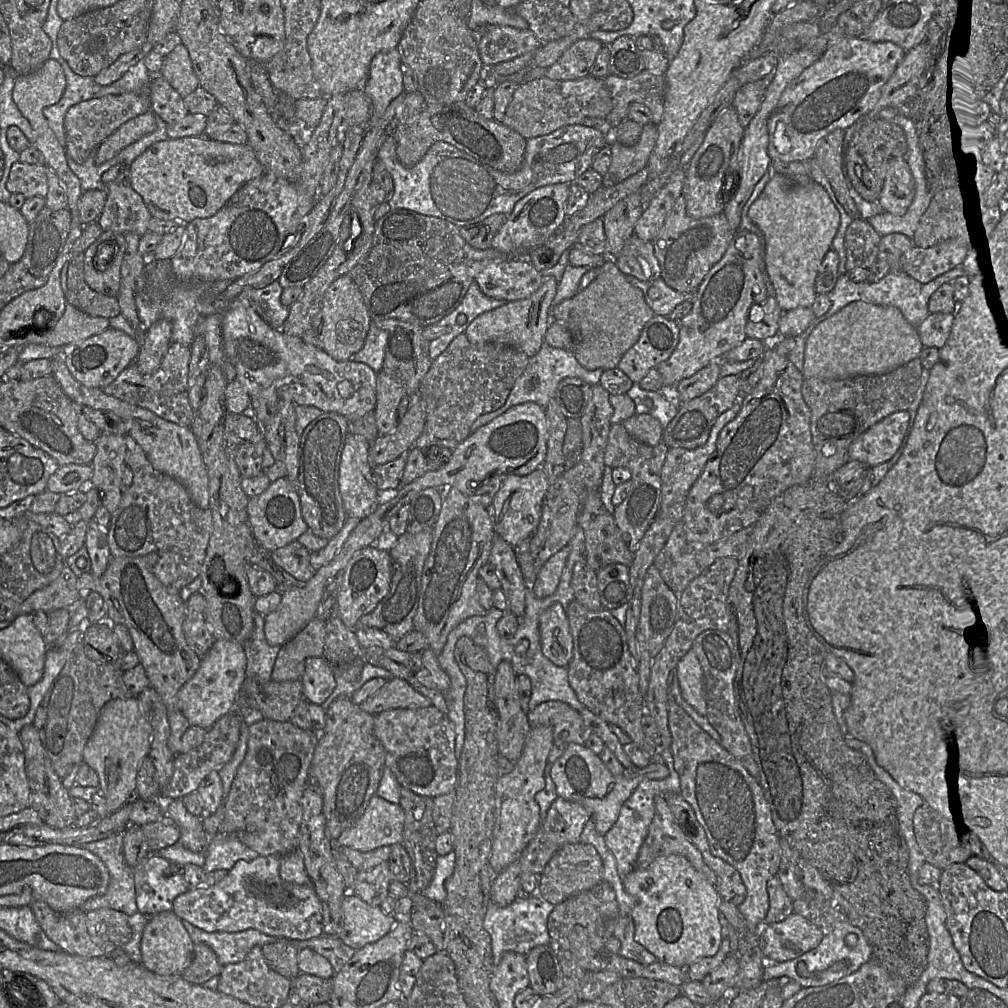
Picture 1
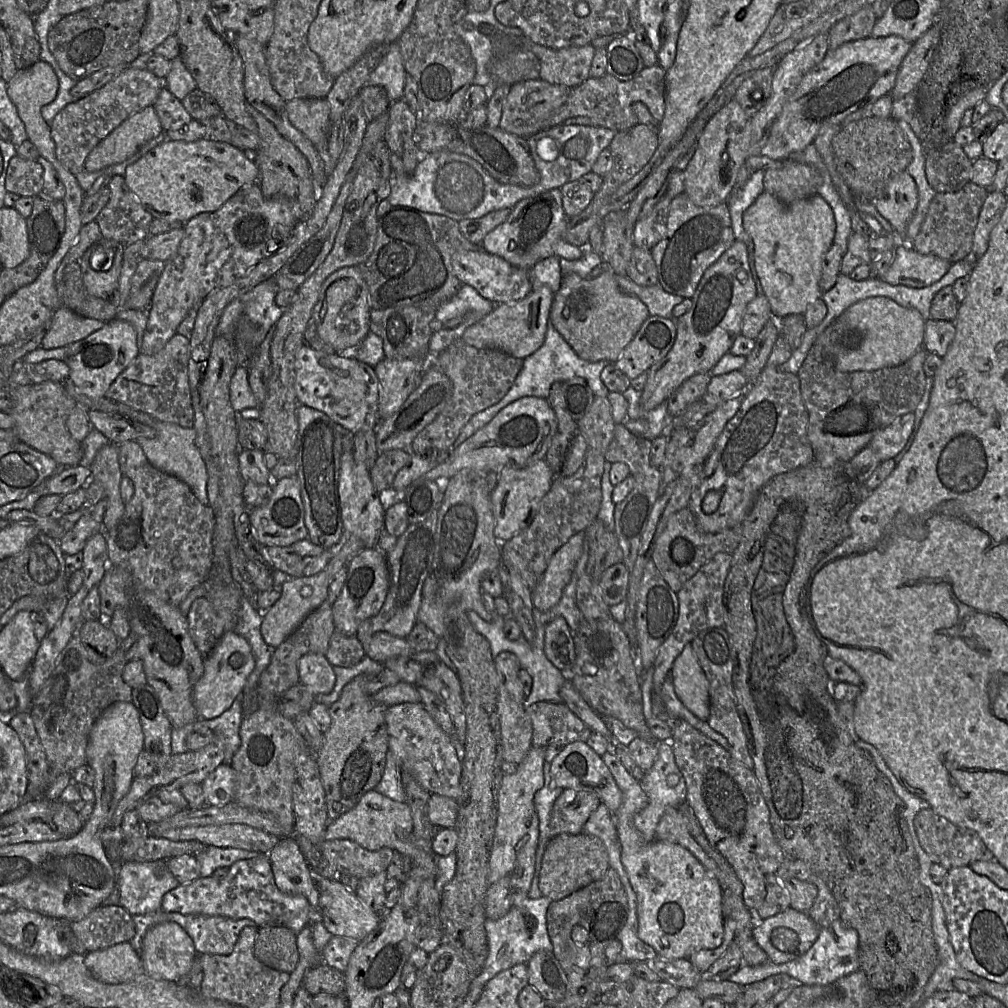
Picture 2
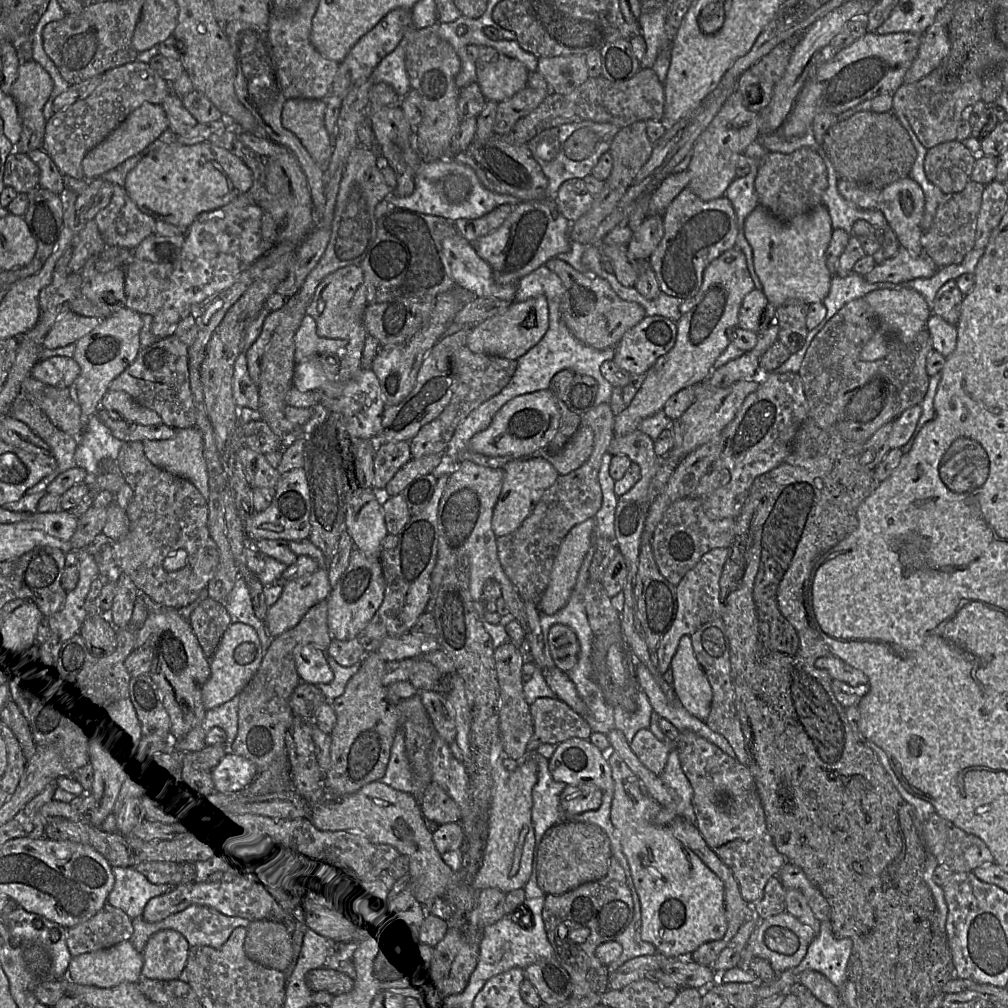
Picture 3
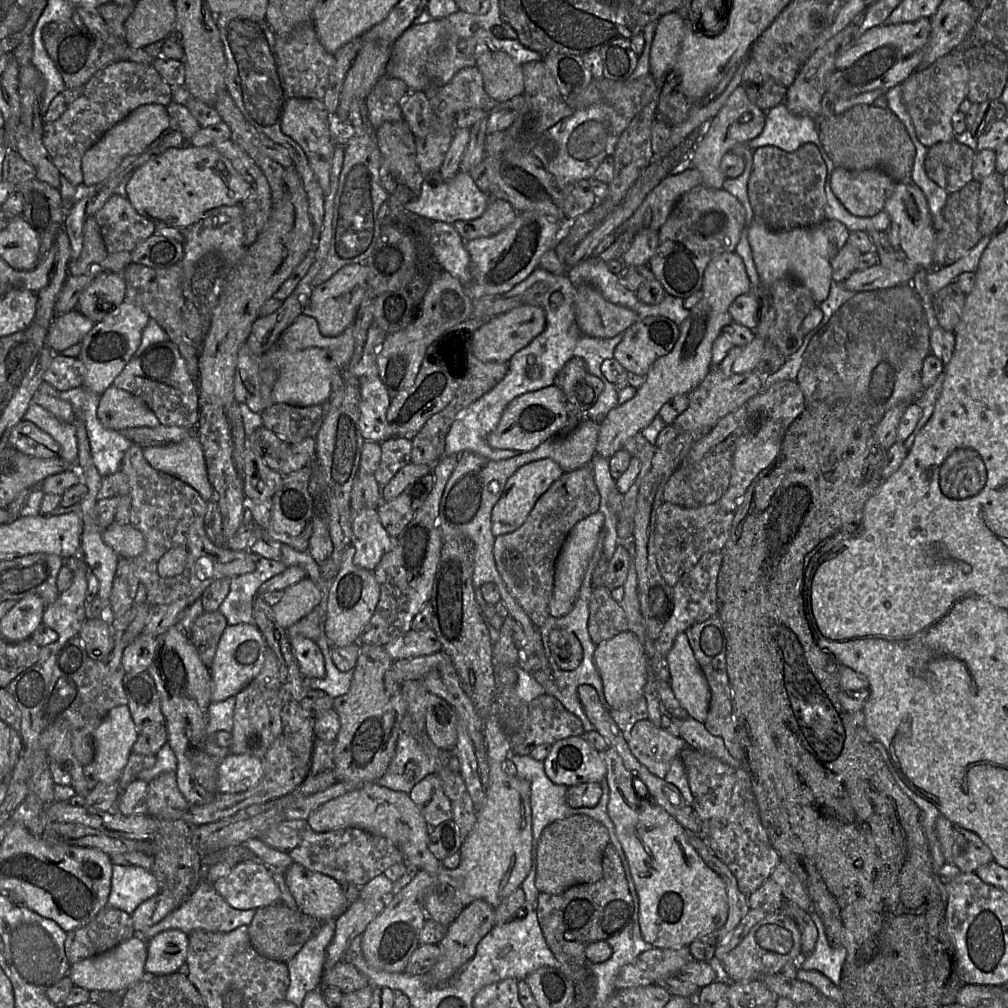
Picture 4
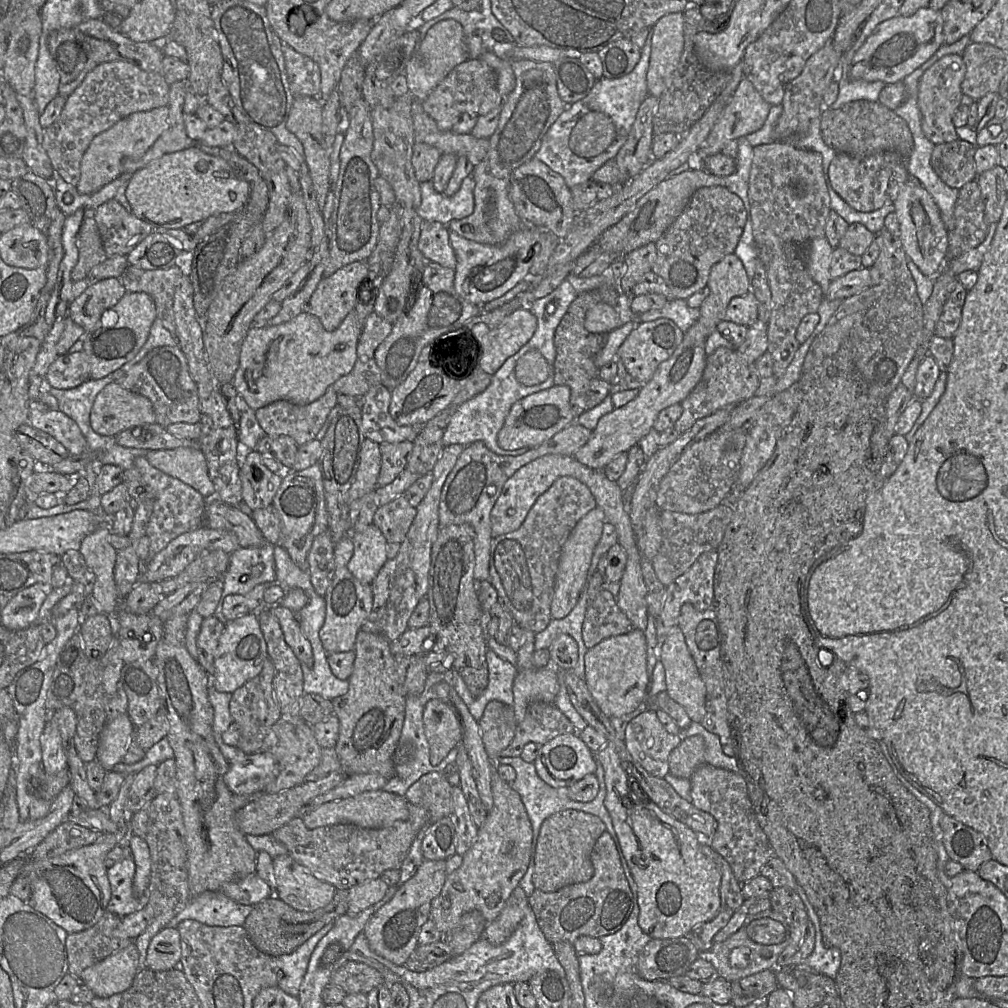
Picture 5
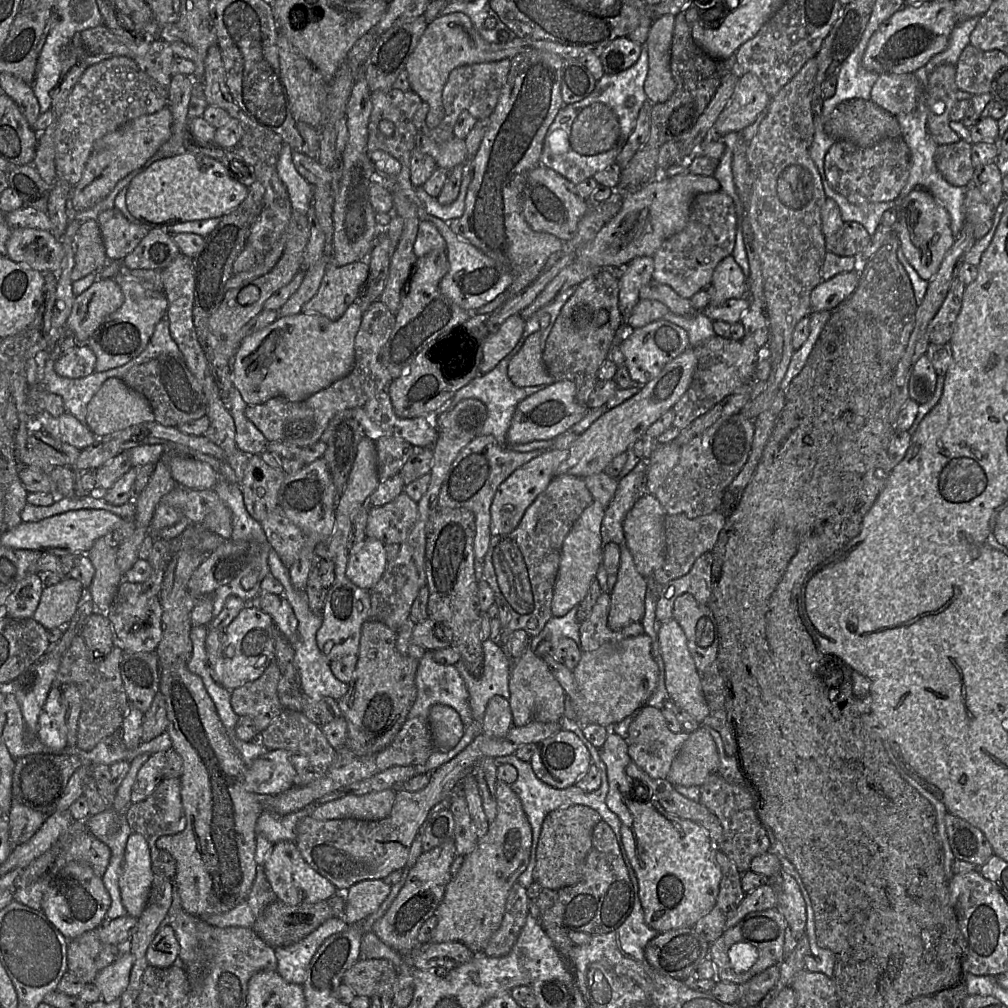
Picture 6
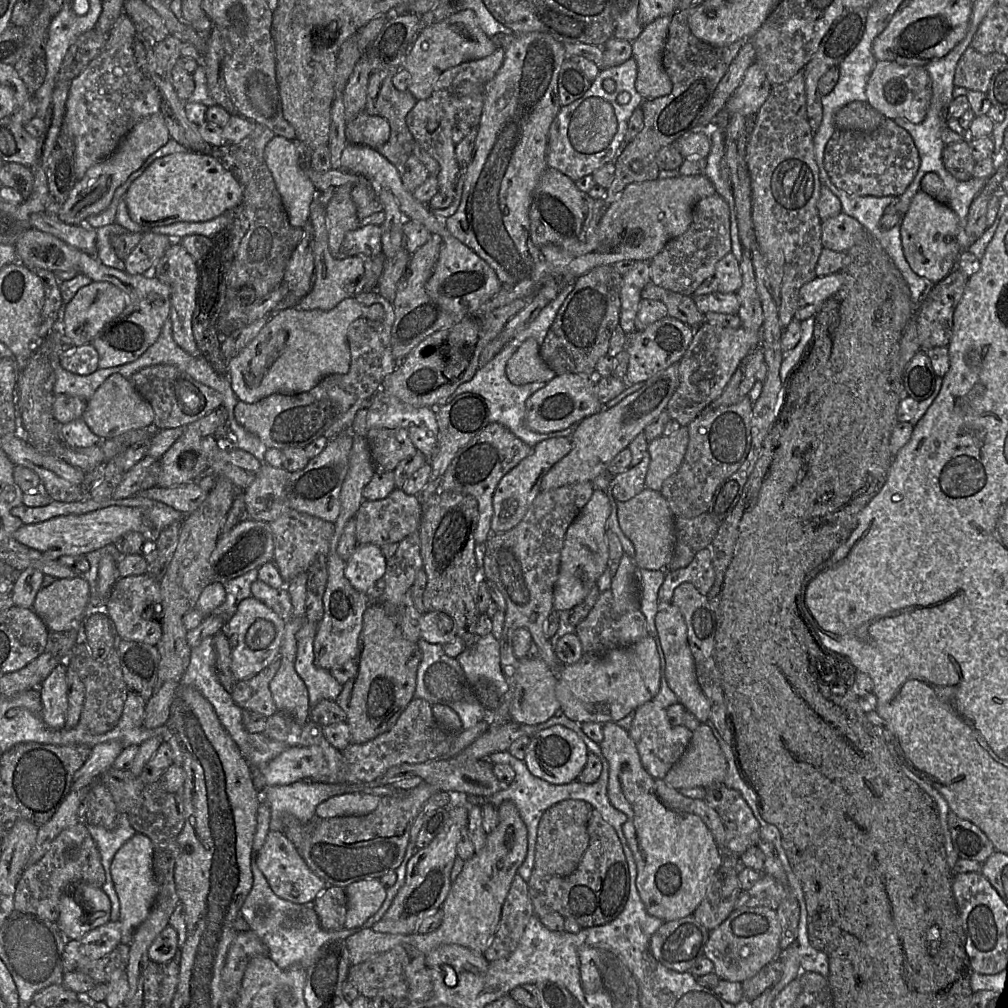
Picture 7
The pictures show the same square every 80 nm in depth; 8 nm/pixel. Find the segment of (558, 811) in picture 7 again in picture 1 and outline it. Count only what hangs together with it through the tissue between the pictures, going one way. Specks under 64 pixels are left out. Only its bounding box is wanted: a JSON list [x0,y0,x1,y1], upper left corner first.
[538,841,603,905]

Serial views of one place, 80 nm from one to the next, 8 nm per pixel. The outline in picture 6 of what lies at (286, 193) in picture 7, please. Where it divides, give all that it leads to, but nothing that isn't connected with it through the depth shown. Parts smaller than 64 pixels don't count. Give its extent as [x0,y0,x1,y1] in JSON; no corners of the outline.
[277,144,313,213]

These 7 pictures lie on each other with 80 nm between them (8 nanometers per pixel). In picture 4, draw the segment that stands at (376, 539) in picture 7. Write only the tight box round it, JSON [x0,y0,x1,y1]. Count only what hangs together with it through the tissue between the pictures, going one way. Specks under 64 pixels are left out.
[377,493,415,538]

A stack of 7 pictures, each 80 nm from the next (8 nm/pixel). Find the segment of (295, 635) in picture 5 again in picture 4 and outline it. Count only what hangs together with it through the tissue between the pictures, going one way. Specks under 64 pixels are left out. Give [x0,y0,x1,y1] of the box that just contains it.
[288,636,324,678]

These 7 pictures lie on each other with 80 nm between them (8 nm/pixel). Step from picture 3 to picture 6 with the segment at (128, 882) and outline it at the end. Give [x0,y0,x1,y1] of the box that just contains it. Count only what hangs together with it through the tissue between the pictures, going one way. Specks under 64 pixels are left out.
[83,807,134,920]

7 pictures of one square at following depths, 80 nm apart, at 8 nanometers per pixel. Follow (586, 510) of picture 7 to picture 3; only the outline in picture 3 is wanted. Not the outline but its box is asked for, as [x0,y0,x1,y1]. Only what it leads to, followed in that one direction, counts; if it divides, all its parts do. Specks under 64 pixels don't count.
[539,519,595,615]

